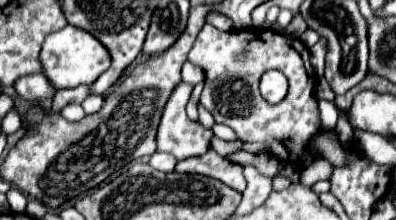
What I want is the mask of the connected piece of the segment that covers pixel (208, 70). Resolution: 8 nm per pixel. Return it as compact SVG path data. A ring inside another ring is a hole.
M212 25L202 27L192 51L188 53L188 61L202 67L206 75L200 103L212 113L214 121L232 127L242 141L262 141L280 161L284 145L288 151L288 161L284 163L292 165L302 165L302 159L308 155L310 141L326 131L314 97L316 77L308 57L308 47L298 37L286 39L276 31L262 29L218 31ZM244 51L246 57L240 59L240 53ZM270 69L282 71L290 83L286 99L278 105L270 105L258 91L260 77Z

